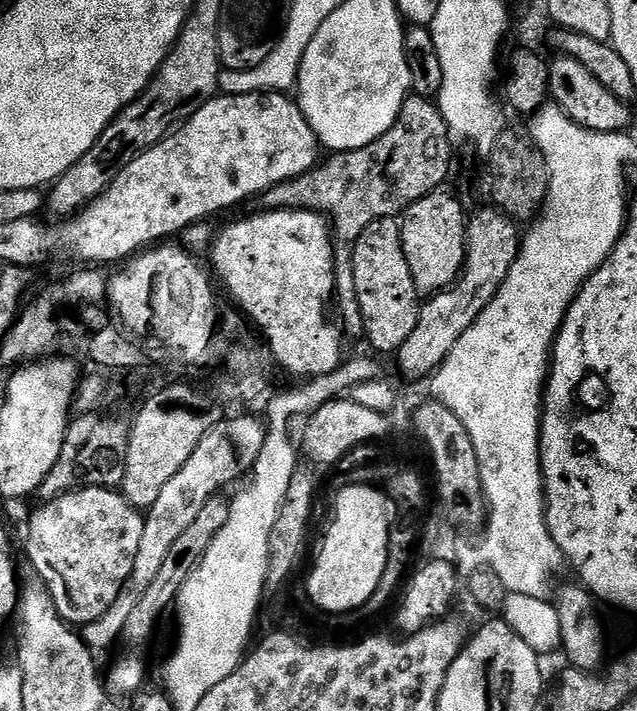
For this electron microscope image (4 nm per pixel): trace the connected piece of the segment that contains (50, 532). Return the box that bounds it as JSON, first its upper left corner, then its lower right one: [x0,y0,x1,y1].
[27,488,144,626]

